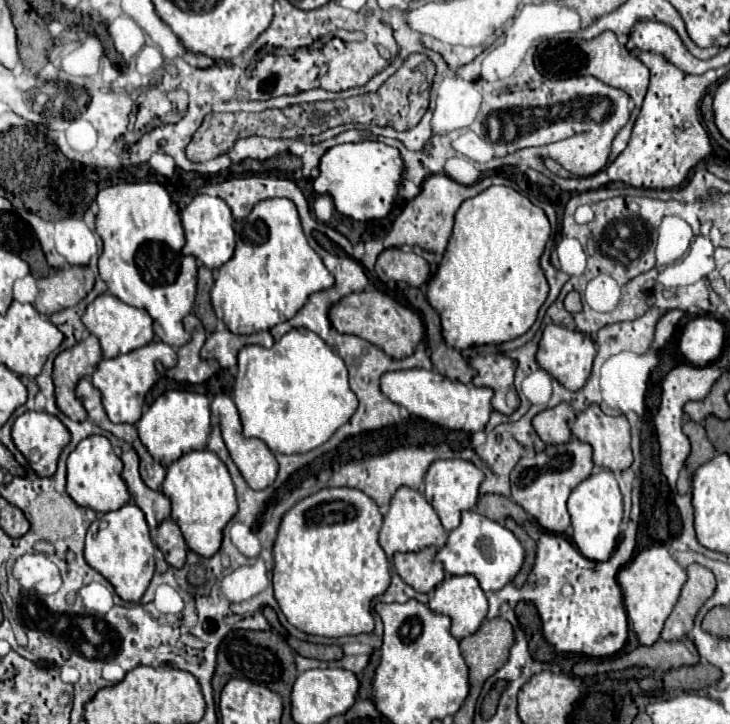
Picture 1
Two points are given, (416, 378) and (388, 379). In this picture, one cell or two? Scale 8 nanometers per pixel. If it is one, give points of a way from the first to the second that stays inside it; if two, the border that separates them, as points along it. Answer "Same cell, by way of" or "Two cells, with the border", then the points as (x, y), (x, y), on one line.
Same cell, by way of (402, 381)

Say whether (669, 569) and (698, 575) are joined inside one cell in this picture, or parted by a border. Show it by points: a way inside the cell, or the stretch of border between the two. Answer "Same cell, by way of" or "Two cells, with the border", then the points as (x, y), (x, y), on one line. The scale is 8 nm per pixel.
Two cells, with the border (661, 639), (664, 624), (672, 613), (676, 602), (679, 600), (682, 588), (687, 582), (686, 569)

